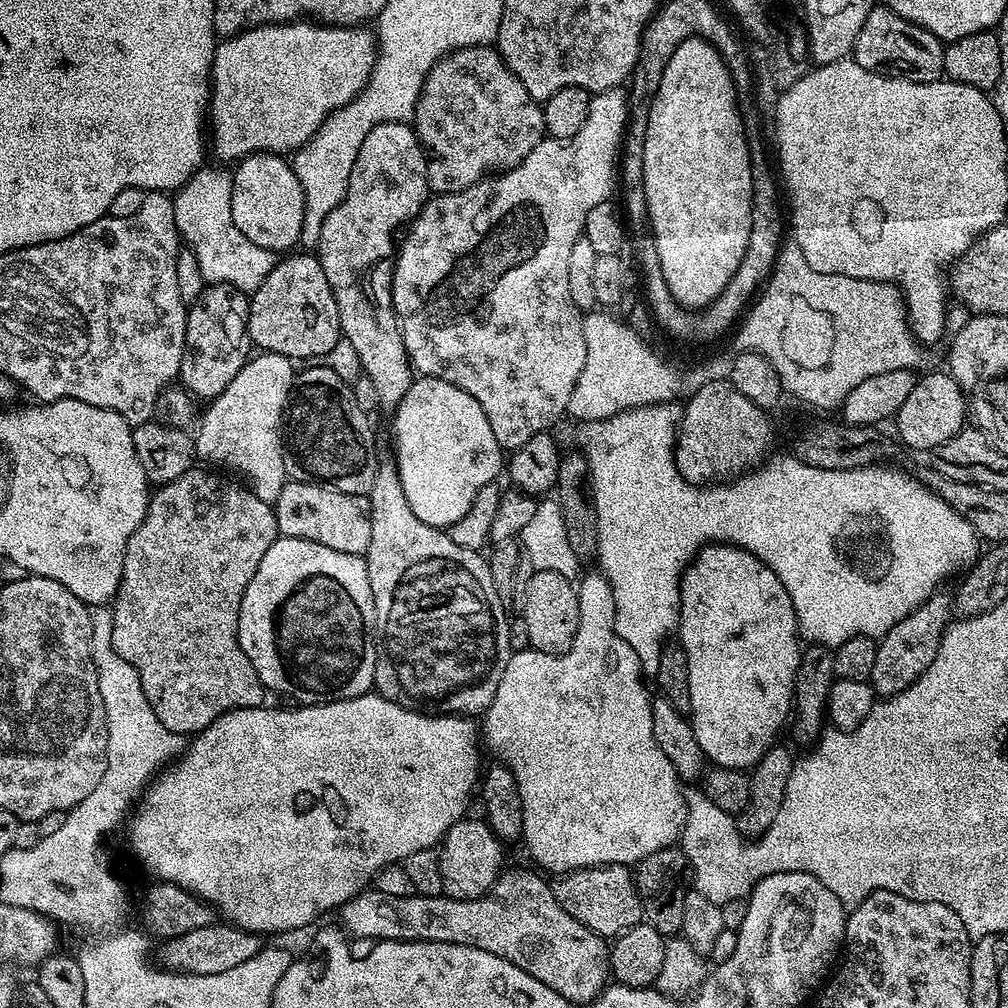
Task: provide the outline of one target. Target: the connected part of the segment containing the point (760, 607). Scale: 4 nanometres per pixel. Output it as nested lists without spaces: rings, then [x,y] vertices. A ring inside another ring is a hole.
[[[713,544],[707,550],[697,552],[695,560],[688,565],[688,569],[686,569],[684,575],[680,578],[678,643],[683,648],[688,659],[688,669],[690,670],[690,706],[692,707],[690,719],[694,734],[698,738],[698,746],[702,746],[707,759],[713,765],[722,768],[735,768],[737,770],[751,769],[764,757],[764,753],[773,747],[775,740],[772,739],[779,734],[780,727],[784,724],[784,719],[786,719],[786,724],[794,708],[796,671],[800,665],[802,640],[797,633],[795,610],[791,604],[790,596],[786,592],[786,587],[783,586],[782,582],[778,582],[778,574],[774,574],[774,570],[770,570],[770,566],[766,566],[754,554],[750,554],[741,548],[733,548],[730,544]]]

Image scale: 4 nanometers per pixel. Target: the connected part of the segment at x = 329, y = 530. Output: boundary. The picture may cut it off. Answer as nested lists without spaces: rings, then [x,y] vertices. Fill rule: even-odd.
[[[288,482],[274,507],[280,536],[300,536],[342,554],[364,556],[368,551],[372,533],[372,506],[368,496],[337,492],[322,484]]]

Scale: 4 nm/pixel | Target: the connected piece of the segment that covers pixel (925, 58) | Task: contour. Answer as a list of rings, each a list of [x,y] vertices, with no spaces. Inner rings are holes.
[[[873,6],[870,14],[866,14],[866,22],[862,22],[862,30],[858,30],[851,55],[858,66],[877,72],[879,76],[932,84],[944,76],[944,49],[945,45],[938,37],[902,18],[893,8]]]

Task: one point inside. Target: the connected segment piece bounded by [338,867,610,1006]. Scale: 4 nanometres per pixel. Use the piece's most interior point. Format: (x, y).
(519, 920)

